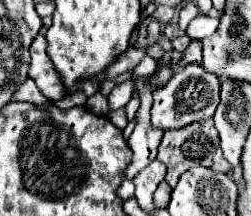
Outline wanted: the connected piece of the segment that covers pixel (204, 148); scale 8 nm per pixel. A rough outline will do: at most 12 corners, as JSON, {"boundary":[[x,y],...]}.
{"boundary":[[211,119],[165,131],[157,159],[171,189],[197,165],[231,171]]}

